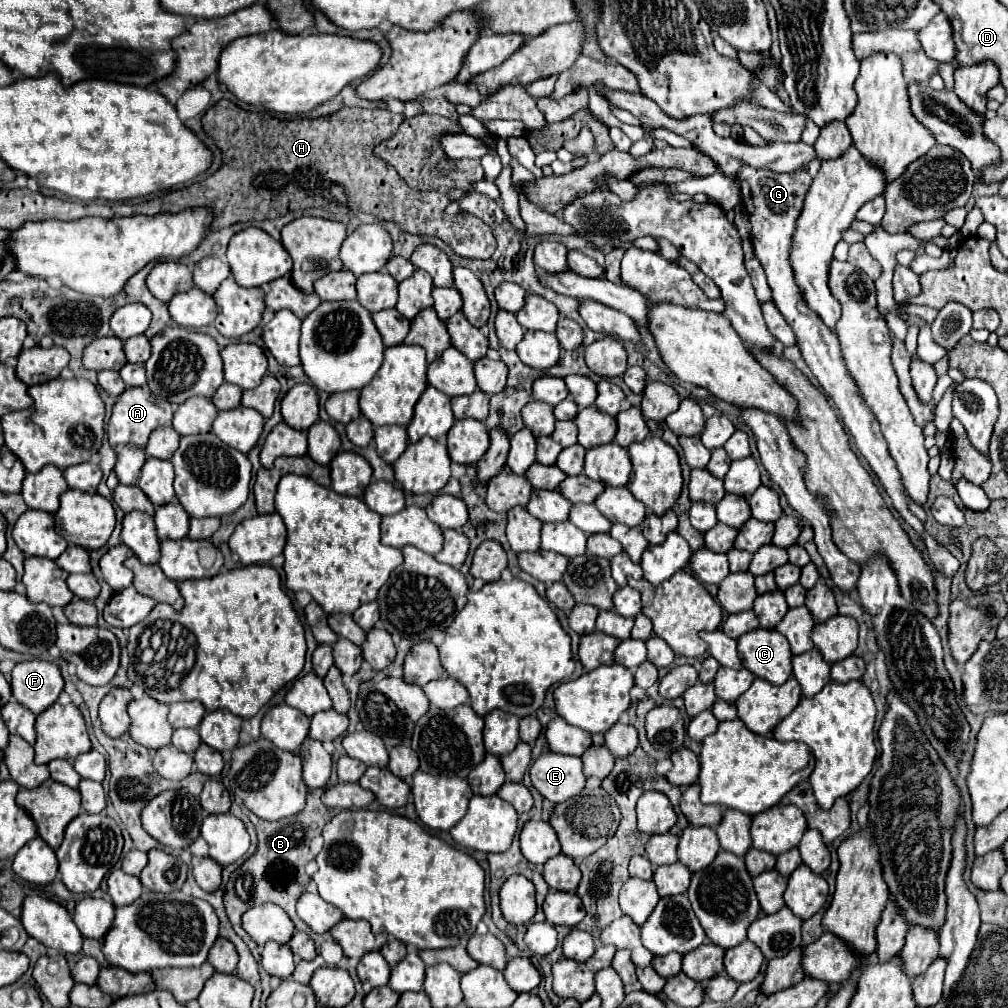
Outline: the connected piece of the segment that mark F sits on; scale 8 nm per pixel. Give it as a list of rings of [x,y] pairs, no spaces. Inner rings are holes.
[[[23,661],[11,671],[13,697],[35,715],[43,713],[53,705],[63,691],[63,677],[55,663],[51,661]]]

